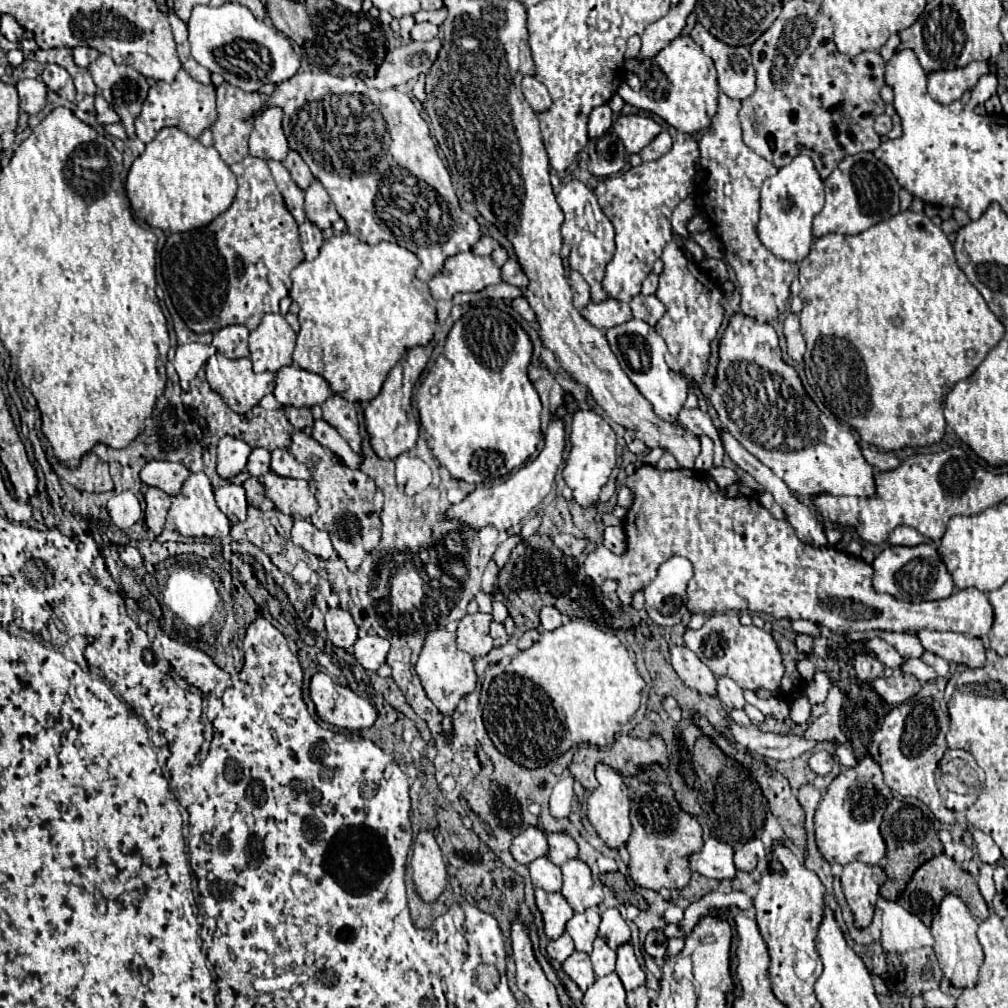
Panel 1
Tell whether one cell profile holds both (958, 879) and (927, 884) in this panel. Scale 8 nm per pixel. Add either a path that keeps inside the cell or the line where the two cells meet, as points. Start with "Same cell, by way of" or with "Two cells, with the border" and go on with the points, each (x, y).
Same cell, by way of (942, 881)

